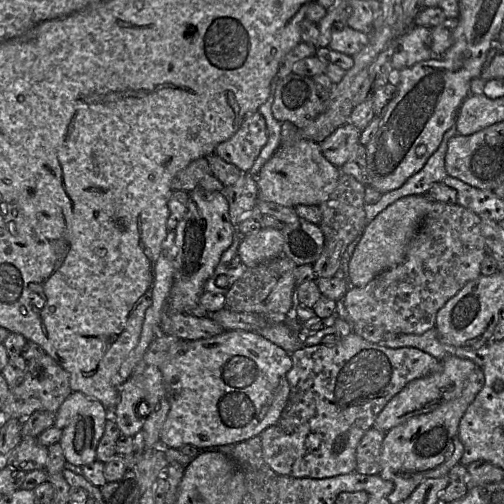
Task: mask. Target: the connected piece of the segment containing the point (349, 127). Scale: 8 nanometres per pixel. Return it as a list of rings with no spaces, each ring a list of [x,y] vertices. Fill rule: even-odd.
[[[351,123],[337,128],[319,145],[324,157],[337,168],[353,159],[360,144],[361,131]]]

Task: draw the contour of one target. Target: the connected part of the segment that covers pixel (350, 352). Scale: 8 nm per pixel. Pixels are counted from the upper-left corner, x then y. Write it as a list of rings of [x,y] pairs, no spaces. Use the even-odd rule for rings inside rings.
[[[350,332],[335,345],[302,347],[291,354],[292,367],[286,377],[290,386],[287,404],[278,421],[260,435],[263,458],[278,475],[322,479],[348,474],[356,469],[357,446],[390,399],[410,381],[441,369],[441,361],[411,347],[387,348]]]

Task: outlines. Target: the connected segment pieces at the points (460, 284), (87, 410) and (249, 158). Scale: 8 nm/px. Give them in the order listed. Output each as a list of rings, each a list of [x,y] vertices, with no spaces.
[[[431,201],[431,209],[425,216],[416,234],[407,246],[404,260],[399,265],[387,269],[375,278],[373,278],[364,287],[349,287],[348,291],[343,297],[343,304],[349,315],[349,321],[355,323],[358,321],[364,321],[373,325],[381,326],[386,332],[393,332],[397,334],[423,334],[427,330],[433,328],[436,323],[436,316],[438,311],[445,305],[445,303],[455,296],[464,286],[471,280],[478,278],[481,275],[481,263],[485,258],[485,241],[481,234],[480,226],[481,218],[472,212],[471,210],[456,204],[446,204],[437,201]]]
[[[72,391],[64,400],[55,414],[54,426],[62,432],[59,443],[67,462],[82,467],[96,460],[96,449],[109,418],[108,411],[98,400],[81,392]]]
[[[256,111],[246,117],[233,136],[219,143],[214,153],[246,174],[267,140],[265,118]]]

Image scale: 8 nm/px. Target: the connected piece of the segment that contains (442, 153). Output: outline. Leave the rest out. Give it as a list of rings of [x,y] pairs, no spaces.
[[[452,125],[444,133],[439,147],[420,171],[411,176],[401,187],[383,193],[377,203],[365,204],[366,223],[370,223],[379,213],[400,198],[410,195],[427,195],[435,183],[442,182],[448,175],[445,169],[448,141],[455,135],[457,135],[457,130],[455,125]]]

